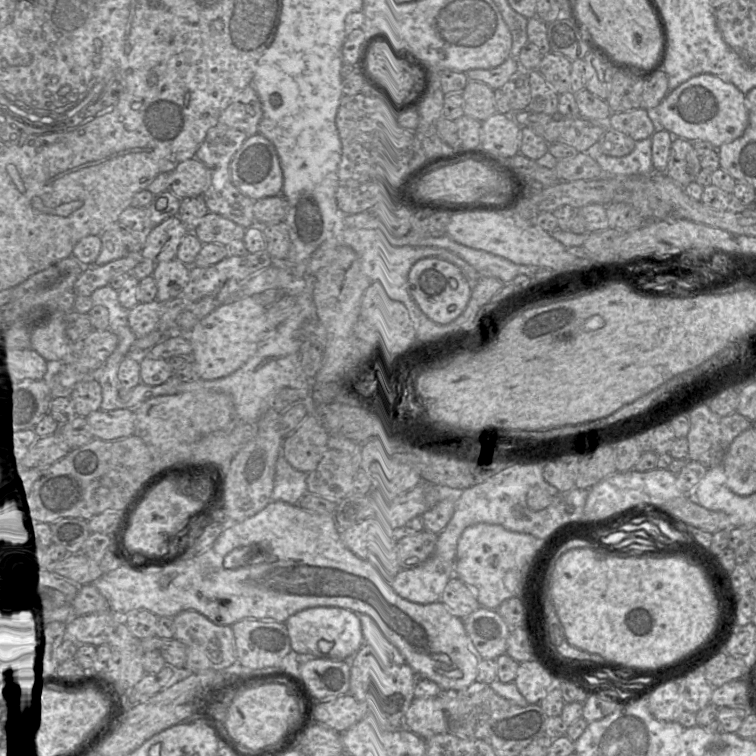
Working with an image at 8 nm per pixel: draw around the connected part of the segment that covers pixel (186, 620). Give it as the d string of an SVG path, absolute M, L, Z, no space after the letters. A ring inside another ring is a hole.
M192 610L182 611L172 619L173 638L180 641L186 649L184 672L194 673L202 670L222 670L238 665L231 626L217 625L204 615Z

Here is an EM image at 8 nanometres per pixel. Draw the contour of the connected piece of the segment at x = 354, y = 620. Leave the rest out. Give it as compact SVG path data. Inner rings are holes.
M307 608L291 615L284 624L291 649L301 659L328 658L350 661L365 643L359 616L343 608Z

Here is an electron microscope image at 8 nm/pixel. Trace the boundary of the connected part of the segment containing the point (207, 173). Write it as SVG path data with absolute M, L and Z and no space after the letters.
M196 158L181 162L171 173L169 191L183 199L202 197L210 187L211 171Z

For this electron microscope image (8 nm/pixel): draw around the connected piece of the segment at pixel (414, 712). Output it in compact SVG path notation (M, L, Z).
M440 697L415 698L405 714L404 730L423 739L447 733L446 710Z

